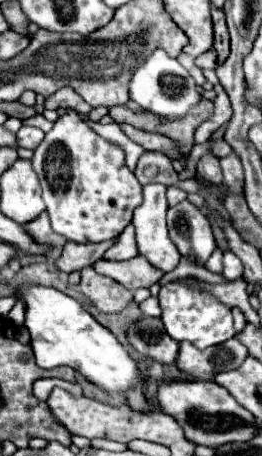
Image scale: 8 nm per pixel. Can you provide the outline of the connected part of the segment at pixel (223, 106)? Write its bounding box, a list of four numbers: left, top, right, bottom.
[204,85,232,123]

